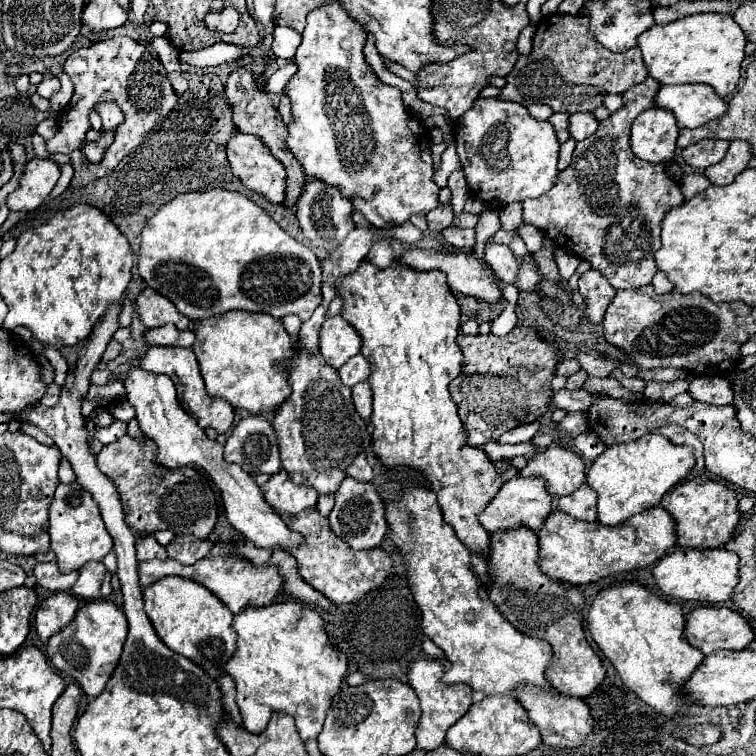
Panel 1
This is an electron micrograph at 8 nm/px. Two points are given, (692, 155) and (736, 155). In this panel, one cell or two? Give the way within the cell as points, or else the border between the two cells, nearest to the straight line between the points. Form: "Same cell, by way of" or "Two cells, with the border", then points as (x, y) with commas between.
Two cells, with the border (704, 170), (707, 169), (709, 166), (714, 166), (715, 164), (718, 164), (725, 157), (725, 154), (729, 149), (730, 143)

